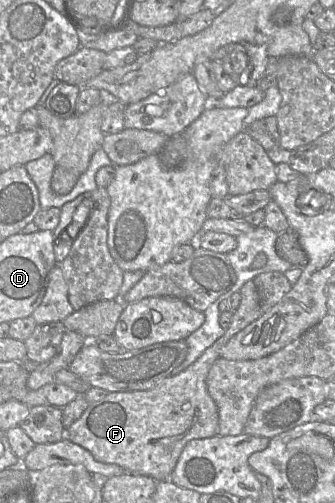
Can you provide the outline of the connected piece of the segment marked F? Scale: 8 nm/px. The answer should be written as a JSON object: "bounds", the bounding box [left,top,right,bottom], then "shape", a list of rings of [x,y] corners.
{"bounds":[66,280,262,482],"shape":[[[253,280],[241,287],[240,296],[240,305],[233,312],[225,334],[189,367],[163,379],[150,390],[108,392],[101,400],[89,403],[81,417],[66,429],[66,438],[87,449],[98,462],[119,465],[126,473],[149,476],[156,482],[170,481],[189,441],[218,435],[219,414],[207,389],[208,372],[220,357],[221,348],[262,314]]]}

